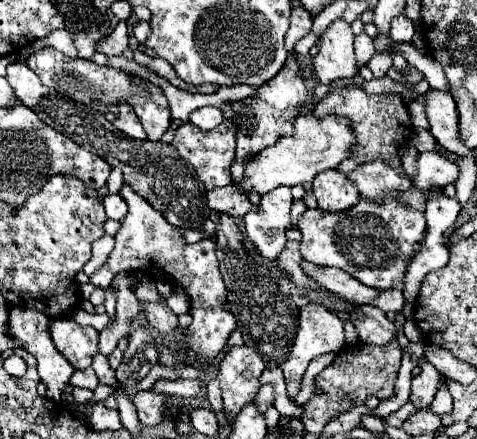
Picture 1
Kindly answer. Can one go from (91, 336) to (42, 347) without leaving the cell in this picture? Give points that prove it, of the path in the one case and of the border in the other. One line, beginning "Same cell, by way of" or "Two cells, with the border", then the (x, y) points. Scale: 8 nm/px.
Two cells, with the border (51, 319), (49, 331), (53, 343), (64, 355), (64, 358), (77, 369)

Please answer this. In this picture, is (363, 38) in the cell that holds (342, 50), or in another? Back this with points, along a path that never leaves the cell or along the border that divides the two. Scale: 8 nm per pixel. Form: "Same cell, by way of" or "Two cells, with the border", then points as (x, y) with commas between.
Two cells, with the border (355, 36), (354, 50), (357, 59), (357, 67), (359, 68)

